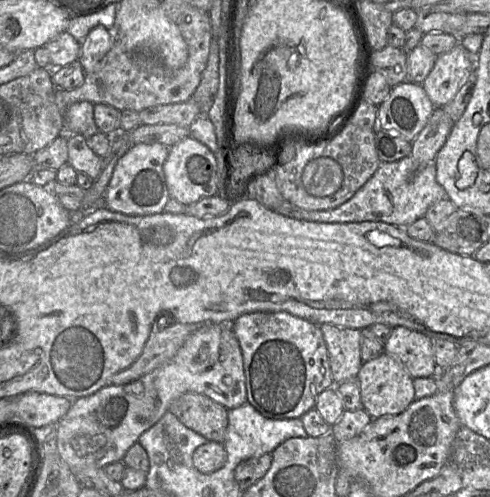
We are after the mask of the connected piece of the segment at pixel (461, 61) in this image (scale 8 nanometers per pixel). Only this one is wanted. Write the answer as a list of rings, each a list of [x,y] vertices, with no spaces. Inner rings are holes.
[[[458,43],[437,57],[421,85],[434,107],[442,108],[454,98],[473,70],[474,57]]]

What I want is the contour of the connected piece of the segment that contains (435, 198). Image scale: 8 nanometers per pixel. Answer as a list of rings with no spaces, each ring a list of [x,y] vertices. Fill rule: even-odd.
[[[409,155],[395,162],[381,162],[371,178],[344,204],[330,210],[309,211],[284,200],[274,210],[296,220],[318,223],[384,222],[397,227],[407,227],[424,217],[427,209],[446,198],[445,189],[436,180],[434,163],[413,174],[413,159]]]

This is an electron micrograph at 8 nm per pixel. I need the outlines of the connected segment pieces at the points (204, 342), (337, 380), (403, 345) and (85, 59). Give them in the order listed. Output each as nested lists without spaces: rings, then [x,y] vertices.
[[[202,324],[190,335],[190,337],[185,341],[185,343],[170,361],[156,368],[152,372],[142,376],[141,378],[133,382],[124,385],[108,384],[107,386],[102,387],[92,395],[75,399],[68,413],[56,425],[55,435],[57,438],[57,453],[73,474],[74,470],[82,470],[84,468],[103,469],[105,466],[113,462],[122,462],[123,457],[125,456],[128,449],[135,443],[137,443],[139,436],[143,432],[147,431],[162,418],[162,416],[168,411],[171,402],[180,395],[188,392],[203,394],[209,397],[214,402],[222,405],[227,410],[238,408],[246,403],[246,387],[242,352],[236,336],[230,327],[230,324]]]
[[[333,324],[319,325],[326,343],[331,375],[335,385],[357,379],[363,364],[361,331]]]
[[[403,326],[394,327],[384,350],[396,358],[413,379],[433,377],[439,369],[433,339],[421,332]]]
[[[103,25],[93,28],[81,44],[78,61],[85,73],[91,73],[114,45],[114,34]]]

